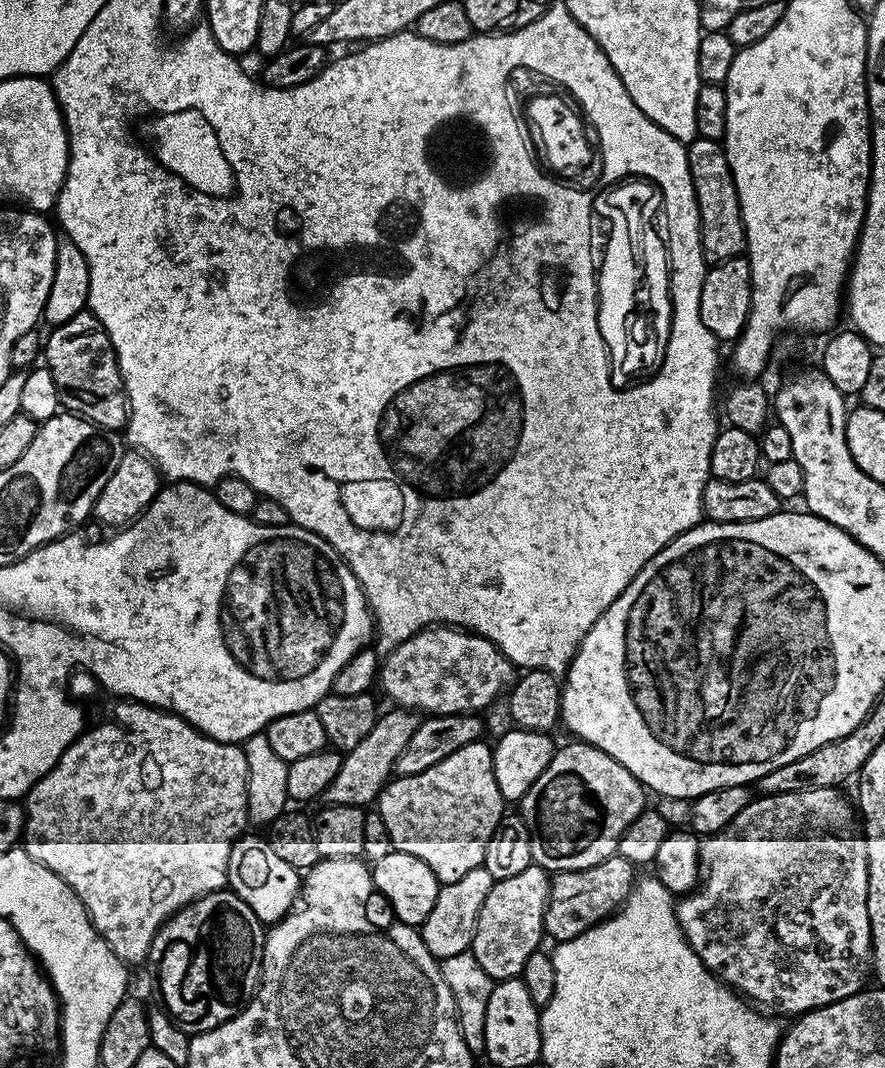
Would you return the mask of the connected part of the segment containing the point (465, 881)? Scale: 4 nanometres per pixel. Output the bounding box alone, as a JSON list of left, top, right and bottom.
[418,866,493,961]

